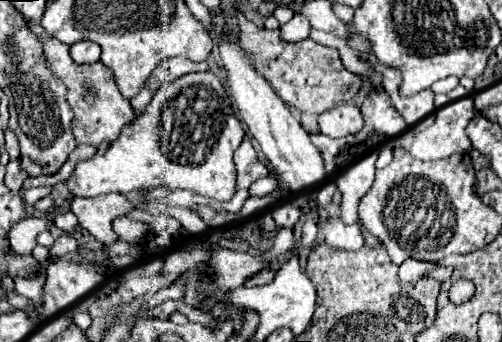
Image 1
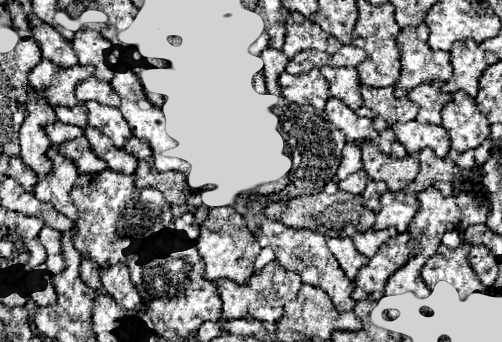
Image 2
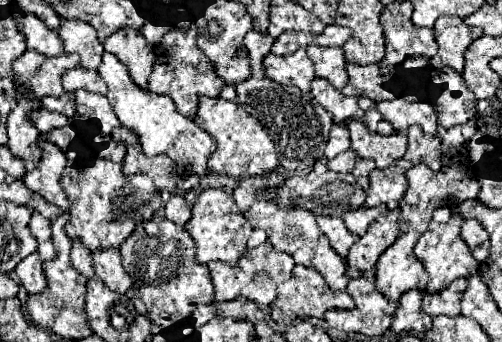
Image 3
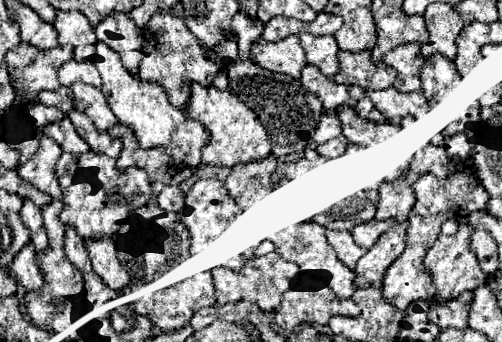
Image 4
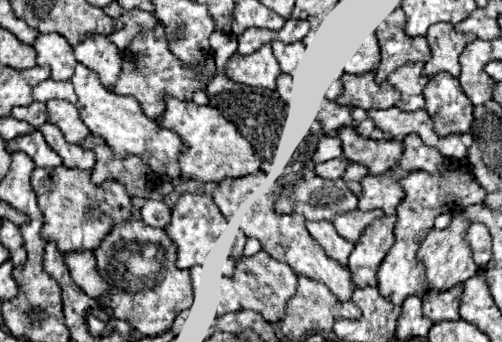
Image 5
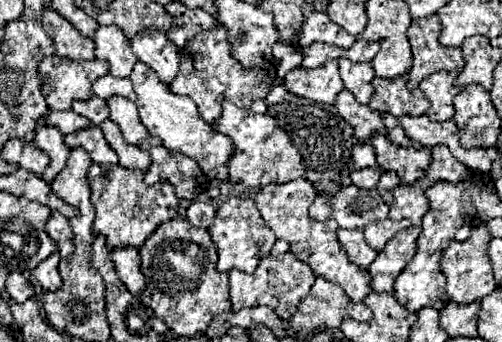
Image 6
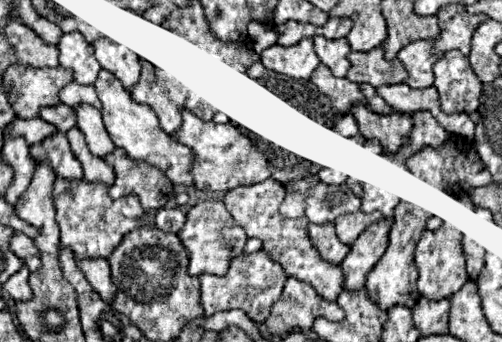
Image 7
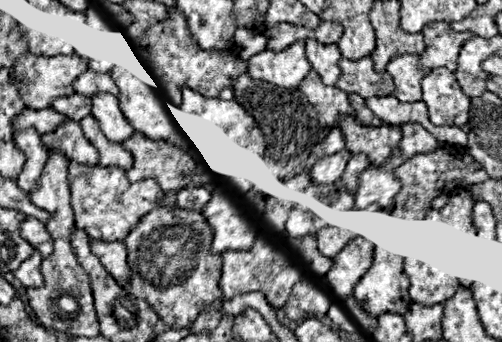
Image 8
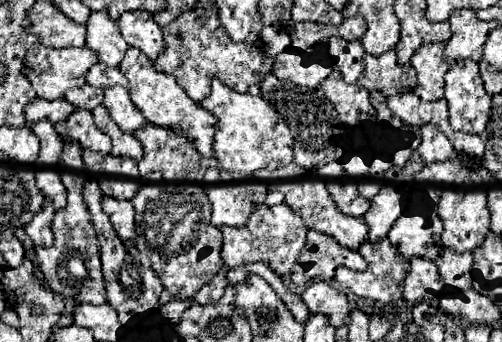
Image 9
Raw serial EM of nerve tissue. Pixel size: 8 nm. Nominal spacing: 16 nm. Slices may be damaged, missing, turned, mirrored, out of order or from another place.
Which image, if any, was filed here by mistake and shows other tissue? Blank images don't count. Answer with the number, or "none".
1

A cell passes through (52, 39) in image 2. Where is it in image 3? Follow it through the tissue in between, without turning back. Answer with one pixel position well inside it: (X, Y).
(40, 39)

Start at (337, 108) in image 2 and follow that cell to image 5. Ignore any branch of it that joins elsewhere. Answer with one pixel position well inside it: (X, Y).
(333, 117)

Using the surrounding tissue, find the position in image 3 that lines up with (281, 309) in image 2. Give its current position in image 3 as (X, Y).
(274, 291)

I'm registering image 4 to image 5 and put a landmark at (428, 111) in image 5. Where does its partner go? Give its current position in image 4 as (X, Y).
(424, 94)

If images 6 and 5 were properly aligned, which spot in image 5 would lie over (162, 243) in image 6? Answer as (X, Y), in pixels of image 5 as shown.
(117, 243)

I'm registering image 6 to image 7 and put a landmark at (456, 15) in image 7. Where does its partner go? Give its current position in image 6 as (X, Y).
(479, 48)

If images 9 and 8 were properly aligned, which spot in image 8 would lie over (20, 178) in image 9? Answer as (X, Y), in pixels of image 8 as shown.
(4, 229)

